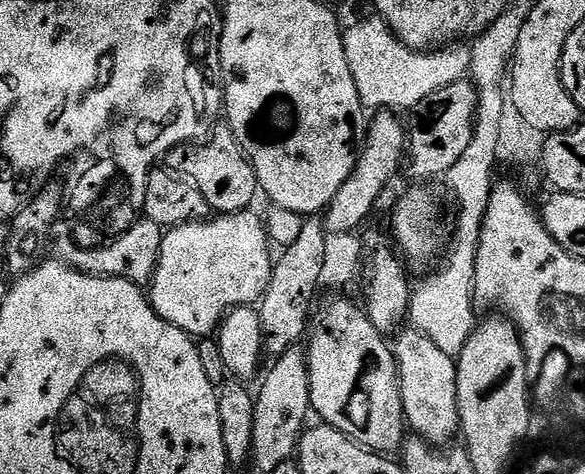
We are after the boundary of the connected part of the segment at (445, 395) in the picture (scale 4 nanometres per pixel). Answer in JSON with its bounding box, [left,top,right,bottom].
[395,329,461,443]

